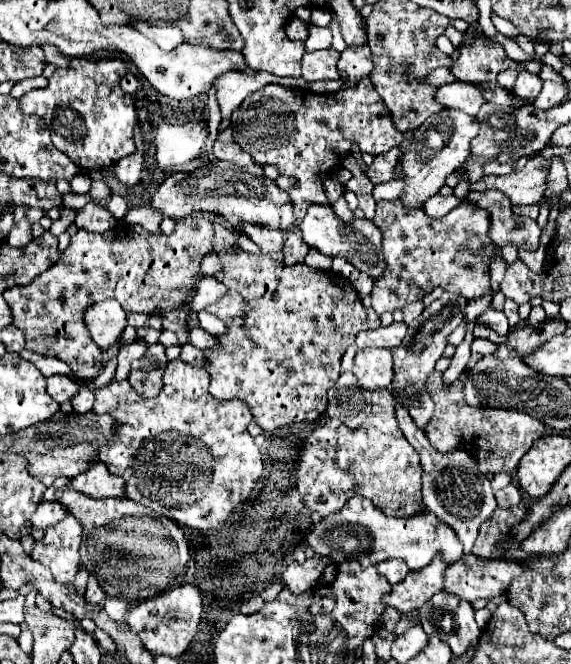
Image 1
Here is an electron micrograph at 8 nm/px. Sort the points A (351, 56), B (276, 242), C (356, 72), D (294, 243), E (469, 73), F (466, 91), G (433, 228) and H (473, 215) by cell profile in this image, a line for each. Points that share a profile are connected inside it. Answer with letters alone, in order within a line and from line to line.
A C
B
D
E
F
G H

